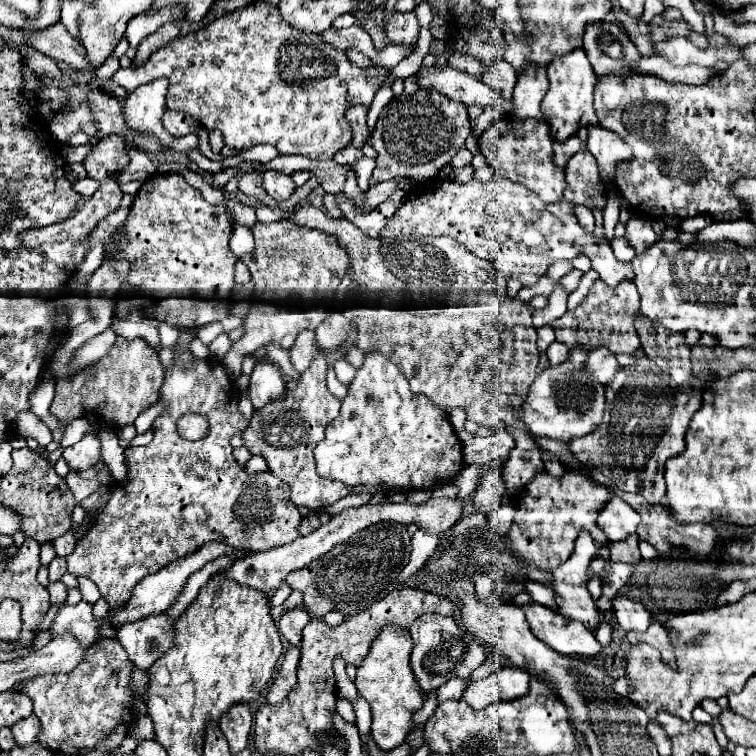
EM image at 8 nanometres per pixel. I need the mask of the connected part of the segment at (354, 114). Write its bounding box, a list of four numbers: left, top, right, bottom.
[346,104,368,148]

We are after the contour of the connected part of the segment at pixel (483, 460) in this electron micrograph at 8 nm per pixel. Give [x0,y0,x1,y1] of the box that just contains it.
[462,430,514,466]

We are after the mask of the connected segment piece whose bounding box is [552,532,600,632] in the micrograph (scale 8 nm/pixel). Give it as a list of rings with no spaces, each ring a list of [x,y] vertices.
[[[582,532],[582,536],[578,536],[578,540],[576,540],[576,546],[574,546],[570,560],[566,560],[562,566],[552,570],[554,594],[556,594],[556,604],[560,606],[560,614],[570,618],[570,620],[582,622],[592,632],[596,632],[596,628],[598,628],[598,608],[596,608],[596,602],[592,600],[588,588],[586,588],[586,582],[588,582],[588,564],[596,556],[598,550],[600,550],[600,546],[594,544],[594,538],[590,536],[590,532]]]

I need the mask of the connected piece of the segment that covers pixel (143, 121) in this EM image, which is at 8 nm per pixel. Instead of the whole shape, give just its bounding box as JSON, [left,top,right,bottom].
[124,78,200,154]

